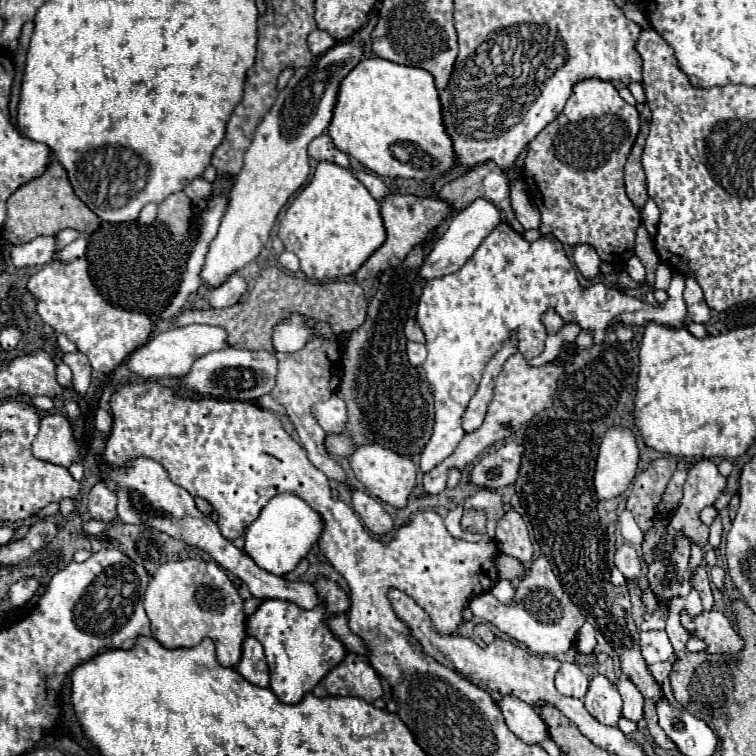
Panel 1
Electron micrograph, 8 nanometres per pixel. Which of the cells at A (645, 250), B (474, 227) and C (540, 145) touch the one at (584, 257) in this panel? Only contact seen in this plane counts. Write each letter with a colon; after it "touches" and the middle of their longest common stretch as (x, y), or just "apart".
A: apart
B: apart
C: touches (592, 247)

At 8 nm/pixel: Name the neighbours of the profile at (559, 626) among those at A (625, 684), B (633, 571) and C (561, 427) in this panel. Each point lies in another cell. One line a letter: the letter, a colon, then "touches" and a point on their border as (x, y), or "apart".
A: apart
B: apart
C: touches (562, 587)

